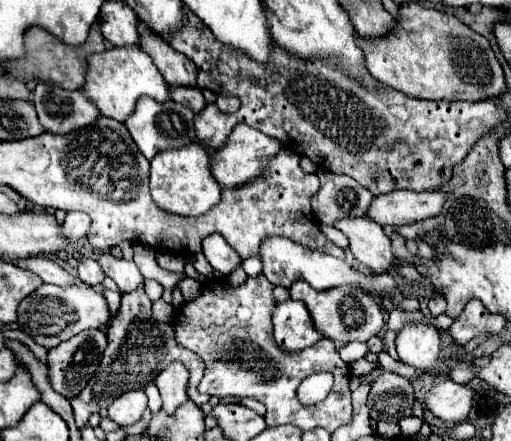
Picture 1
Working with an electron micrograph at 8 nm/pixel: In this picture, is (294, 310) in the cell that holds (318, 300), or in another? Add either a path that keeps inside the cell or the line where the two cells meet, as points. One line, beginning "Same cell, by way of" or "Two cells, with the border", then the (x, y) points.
Two cells, with the border (290, 298), (304, 303), (308, 308), (309, 314), (312, 316), (313, 326), (316, 326), (316, 329), (324, 335)

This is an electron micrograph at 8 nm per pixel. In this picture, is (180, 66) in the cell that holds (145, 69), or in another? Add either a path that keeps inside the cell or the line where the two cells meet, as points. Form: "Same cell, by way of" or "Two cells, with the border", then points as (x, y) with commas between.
Two cells, with the border (139, 44), (140, 49), (152, 57), (153, 62), (169, 86)

